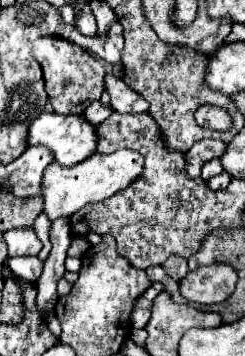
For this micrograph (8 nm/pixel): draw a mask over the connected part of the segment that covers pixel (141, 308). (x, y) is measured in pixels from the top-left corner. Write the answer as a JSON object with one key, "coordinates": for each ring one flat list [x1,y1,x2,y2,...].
{"coordinates":[[152,284,146,292,142,292,136,302,134,302,134,308,132,308,132,314,130,314,130,324,132,328,144,328,146,322,150,320,150,312,152,312,152,300,156,294,162,292,162,284]]}

